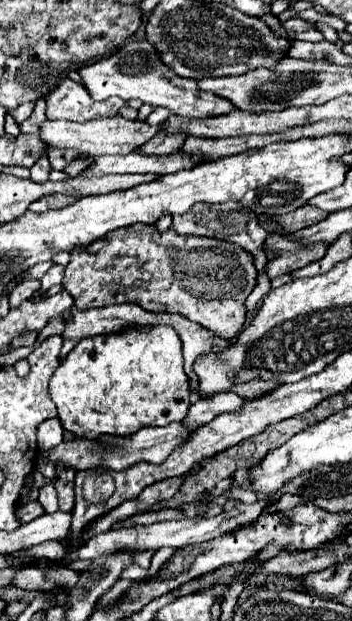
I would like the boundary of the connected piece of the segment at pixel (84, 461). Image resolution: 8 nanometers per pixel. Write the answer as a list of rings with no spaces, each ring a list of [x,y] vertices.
[[[171,423],[167,427],[143,427],[143,431],[137,431],[131,437],[103,437],[103,439],[95,439],[95,441],[87,441],[87,439],[73,439],[69,443],[61,443],[59,447],[55,447],[51,453],[45,453],[53,463],[61,461],[65,467],[71,467],[75,471],[79,469],[97,469],[97,467],[105,467],[105,469],[113,469],[113,471],[123,471],[139,461],[149,461],[149,463],[161,463],[163,459],[167,459],[167,455],[171,455],[171,451],[175,447],[179,447],[187,435],[191,433],[191,429],[185,429],[181,423]]]

